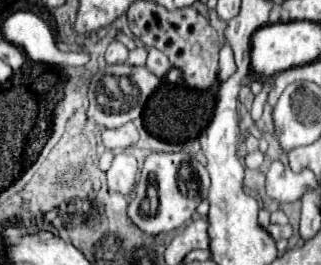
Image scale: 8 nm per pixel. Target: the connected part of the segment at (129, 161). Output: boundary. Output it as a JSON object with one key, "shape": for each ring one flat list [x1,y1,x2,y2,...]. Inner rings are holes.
{"shape":[[117,154,107,170,107,184,119,194,131,194,135,188,135,176,139,172,137,160,131,154]]}

